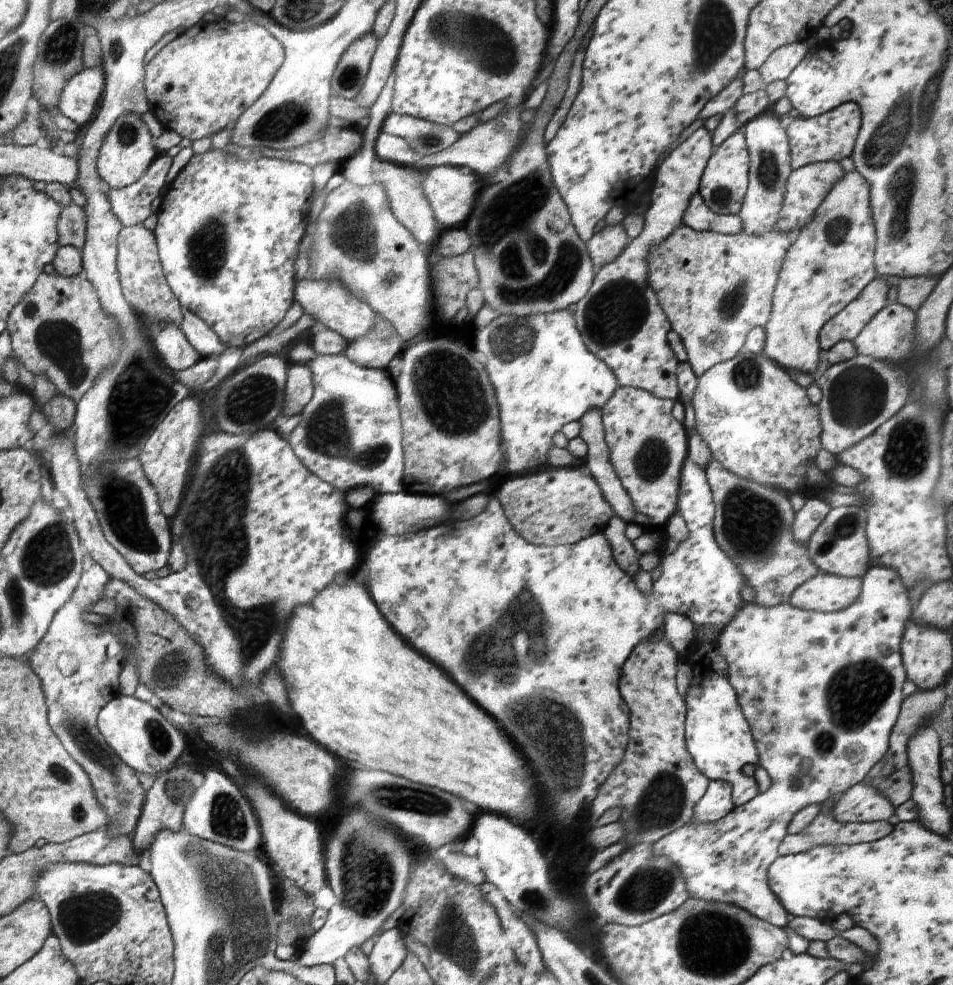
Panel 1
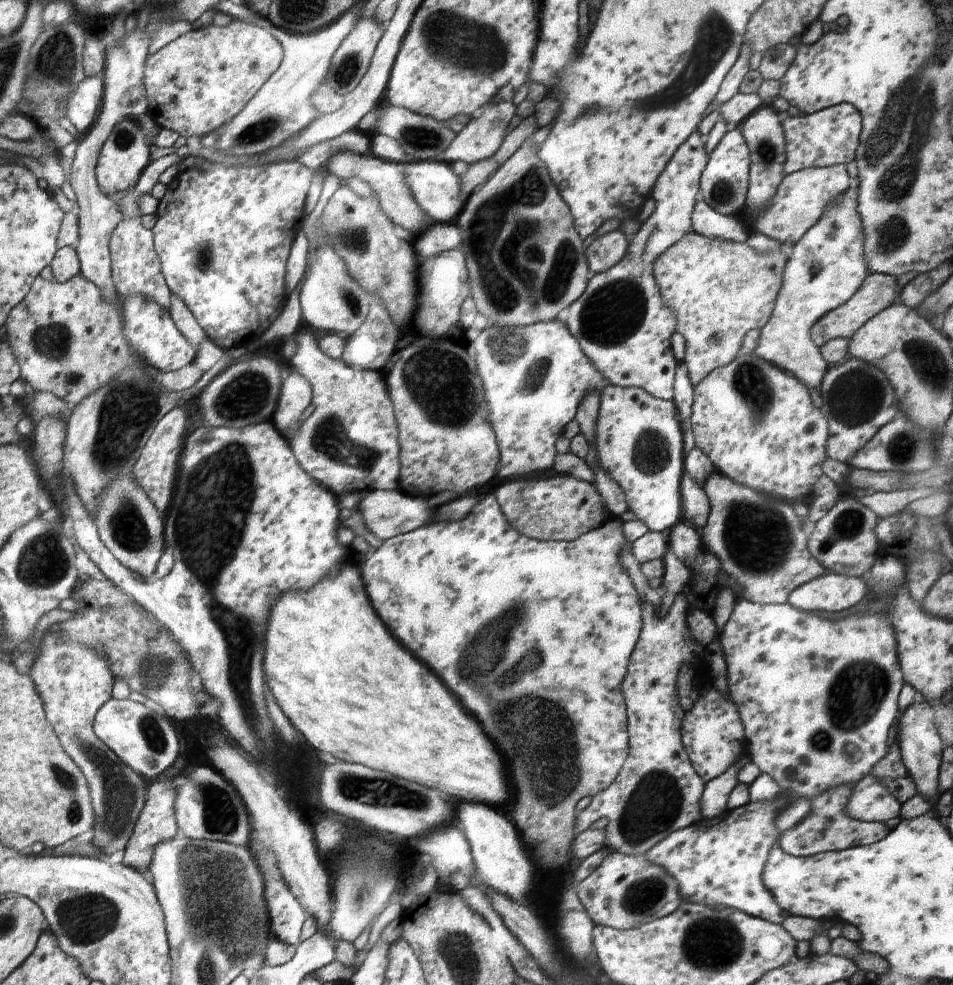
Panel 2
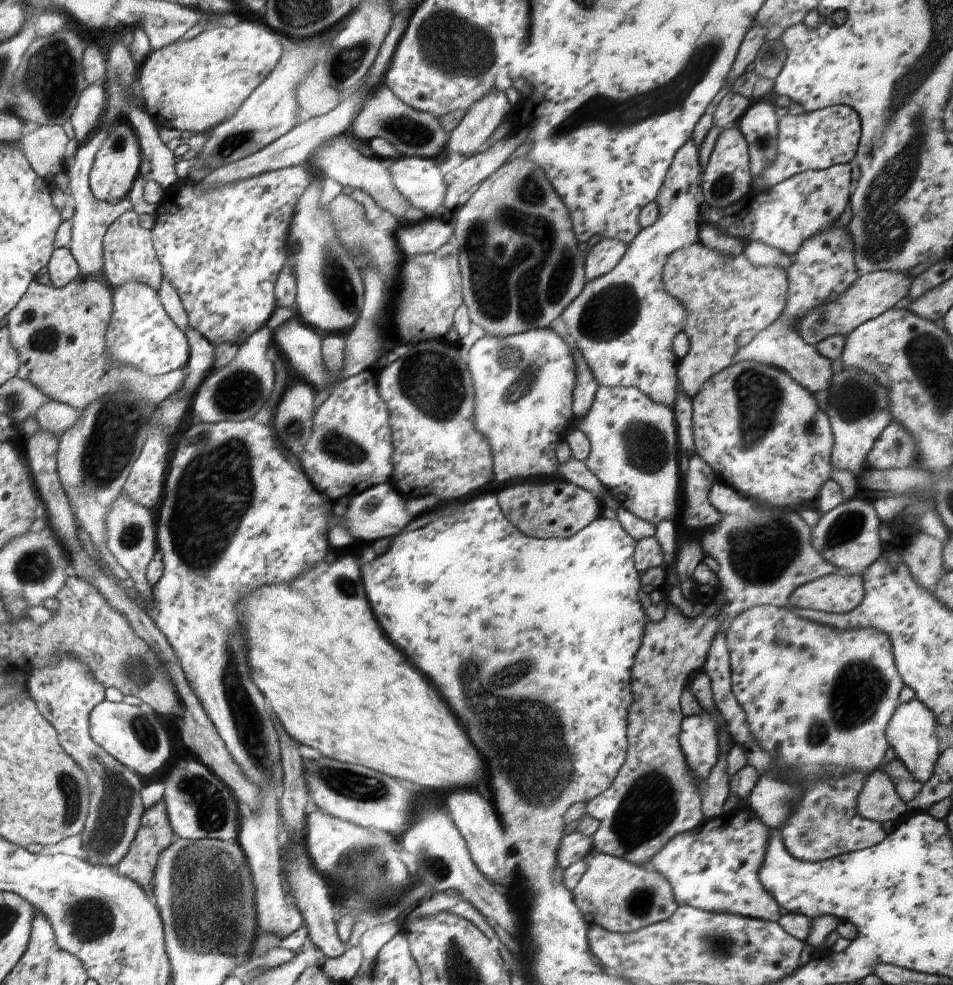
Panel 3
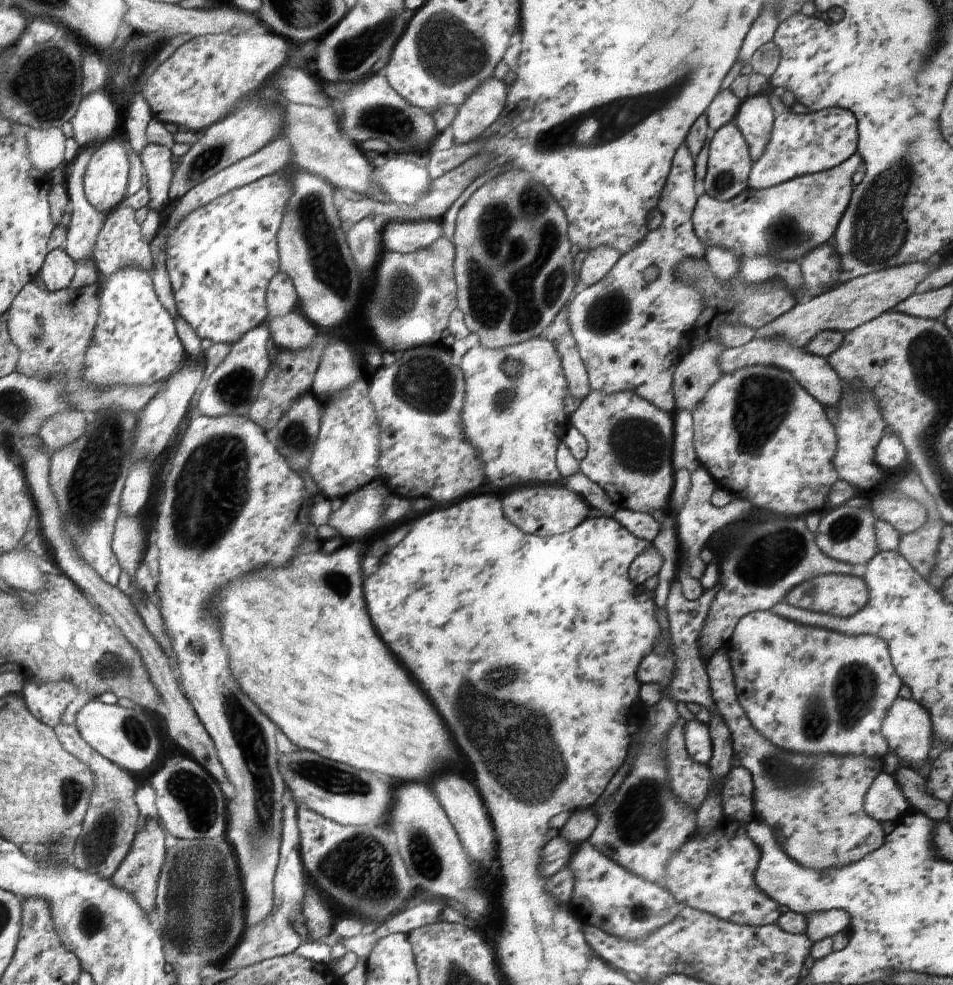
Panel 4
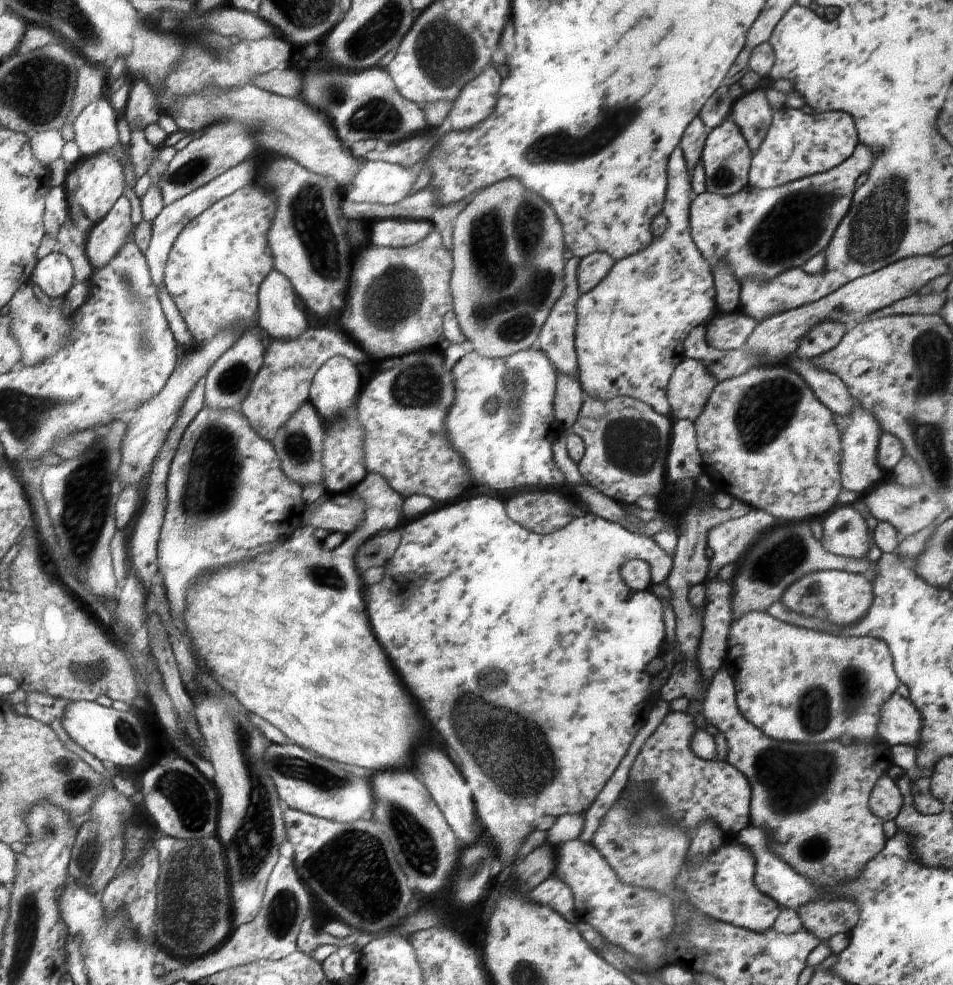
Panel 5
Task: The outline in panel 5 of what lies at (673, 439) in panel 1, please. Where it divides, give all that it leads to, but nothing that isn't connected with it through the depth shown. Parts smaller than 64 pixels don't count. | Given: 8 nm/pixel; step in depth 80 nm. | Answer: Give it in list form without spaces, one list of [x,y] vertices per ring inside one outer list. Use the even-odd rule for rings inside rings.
[[[616,396],[612,400],[587,397],[582,402],[571,430],[582,438],[585,445],[584,456],[577,466],[587,484],[621,506],[636,504],[644,496],[658,498],[656,494],[660,494],[664,488],[668,446],[672,446],[673,424],[667,416],[658,414],[652,406],[628,396]]]

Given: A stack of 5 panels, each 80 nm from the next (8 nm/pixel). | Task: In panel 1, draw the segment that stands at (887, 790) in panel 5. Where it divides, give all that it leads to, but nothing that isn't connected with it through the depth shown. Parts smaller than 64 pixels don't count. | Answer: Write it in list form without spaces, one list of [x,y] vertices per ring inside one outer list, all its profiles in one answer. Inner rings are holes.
[[[860,781],[835,800],[833,817],[840,822],[869,823],[887,821],[895,814],[895,806],[875,788]]]

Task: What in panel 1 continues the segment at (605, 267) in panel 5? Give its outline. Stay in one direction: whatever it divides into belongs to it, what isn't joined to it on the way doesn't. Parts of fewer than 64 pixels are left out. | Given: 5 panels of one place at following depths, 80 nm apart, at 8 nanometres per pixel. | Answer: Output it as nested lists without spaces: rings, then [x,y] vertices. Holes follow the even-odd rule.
[[[622,224],[603,226],[599,229],[598,234],[587,242],[589,255],[597,270],[613,263],[628,246],[629,241]]]

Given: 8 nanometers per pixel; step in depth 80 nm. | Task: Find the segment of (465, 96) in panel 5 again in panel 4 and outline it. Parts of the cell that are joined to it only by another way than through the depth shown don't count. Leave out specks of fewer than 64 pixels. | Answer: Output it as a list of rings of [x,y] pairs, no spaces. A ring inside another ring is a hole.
[[[495,77],[482,83],[467,103],[458,108],[450,124],[454,144],[474,142],[492,128],[505,112],[507,95],[508,89],[504,88],[504,83]]]

